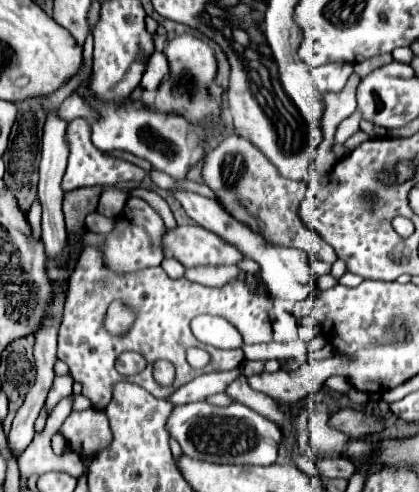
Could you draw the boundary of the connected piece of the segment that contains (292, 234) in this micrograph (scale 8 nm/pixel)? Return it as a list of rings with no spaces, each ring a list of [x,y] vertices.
[[[230,135],[216,149],[212,149],[204,157],[202,181],[218,195],[218,201],[230,215],[246,223],[270,243],[314,251],[314,257],[326,263],[334,263],[338,259],[336,251],[312,229],[308,229],[304,219],[298,215],[306,185],[282,179],[268,157],[258,147],[254,147],[254,143],[248,143],[248,139]]]

